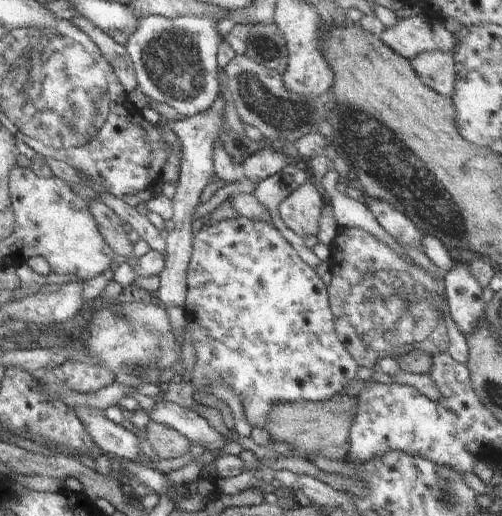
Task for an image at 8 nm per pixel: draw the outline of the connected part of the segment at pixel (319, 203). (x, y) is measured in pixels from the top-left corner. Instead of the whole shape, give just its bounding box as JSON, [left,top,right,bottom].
[280,180,325,239]

